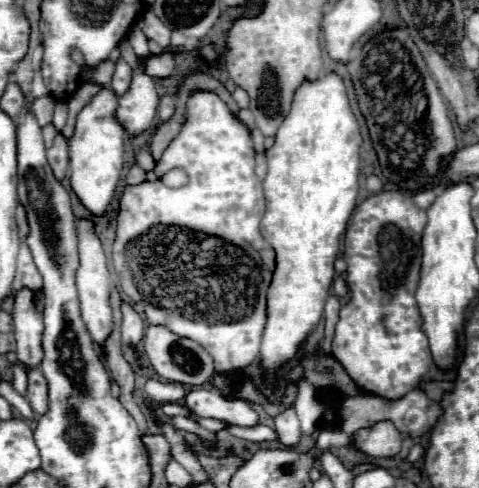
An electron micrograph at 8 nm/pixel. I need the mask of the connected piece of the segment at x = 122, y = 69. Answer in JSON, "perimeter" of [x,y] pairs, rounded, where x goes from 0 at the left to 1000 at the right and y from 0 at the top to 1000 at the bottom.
{"perimeter":[[[251,119],[242,127],[242,148],[238,148],[234,172],[271,172],[271,164],[276,164],[276,139]]]}

